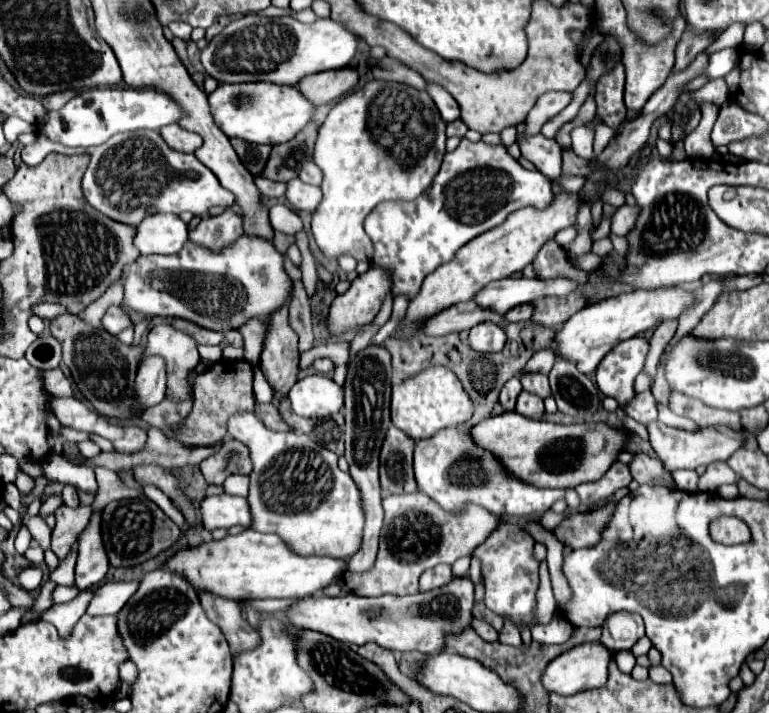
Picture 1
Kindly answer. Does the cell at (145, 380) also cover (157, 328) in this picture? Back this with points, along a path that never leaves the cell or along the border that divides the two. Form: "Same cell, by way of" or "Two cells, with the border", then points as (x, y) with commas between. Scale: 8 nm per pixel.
Two cells, with the border (144, 356), (149, 354), (160, 354), (164, 356), (167, 367), (167, 391), (165, 398)

